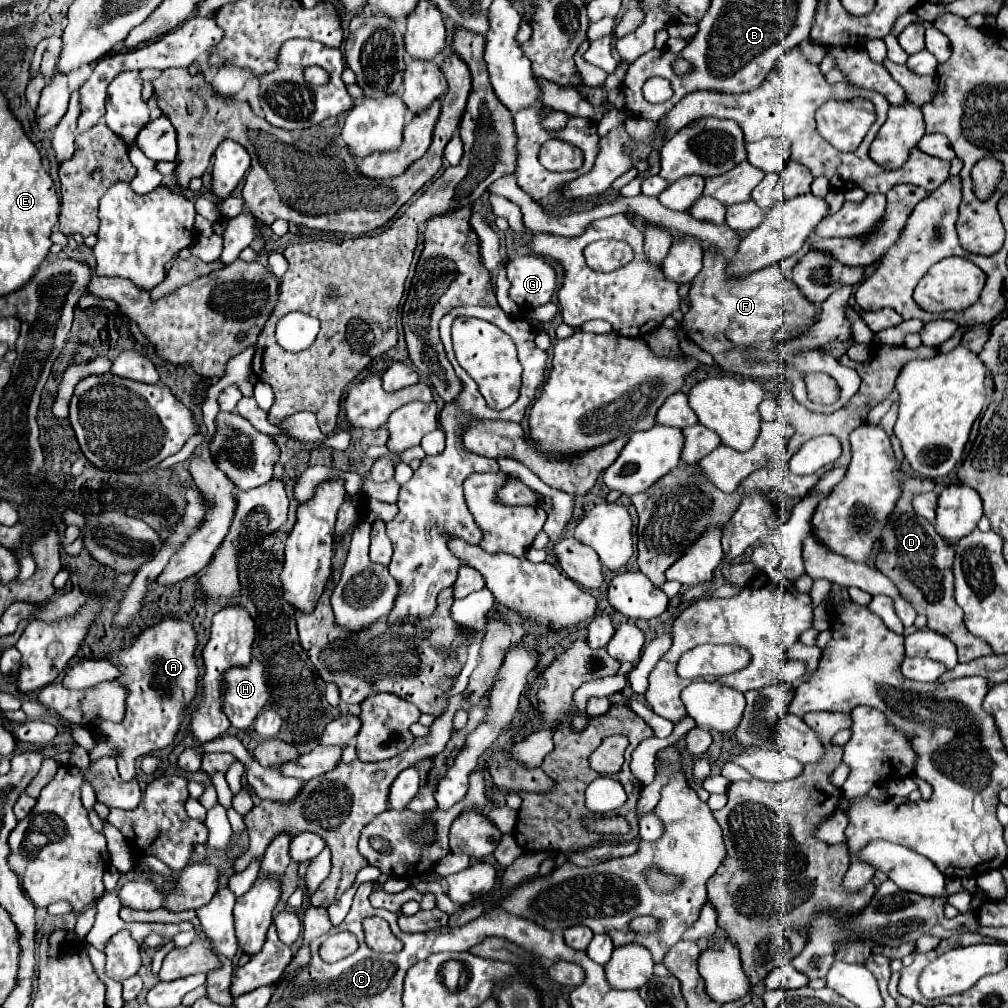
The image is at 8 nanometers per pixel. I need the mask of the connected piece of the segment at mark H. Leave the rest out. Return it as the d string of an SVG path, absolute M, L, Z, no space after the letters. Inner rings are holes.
M253 659L247 667L229 669L223 677L223 685L225 715L233 727L247 729L269 699L265 665Z

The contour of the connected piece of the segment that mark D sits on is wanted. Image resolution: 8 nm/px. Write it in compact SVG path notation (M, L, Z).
M907 477L903 481L903 495L897 501L897 507L893 511L891 521L883 529L881 537L881 553L877 555L875 567L885 573L901 591L901 595L915 607L917 613L923 613L929 617L929 629L945 635L951 639L957 647L959 661L967 663L977 657L989 655L991 649L981 641L979 637L973 637L963 623L963 611L955 603L953 597L953 545L949 545L935 527L917 517L917 513L911 507L911 501L915 495L923 491L933 491L935 483L925 477Z

